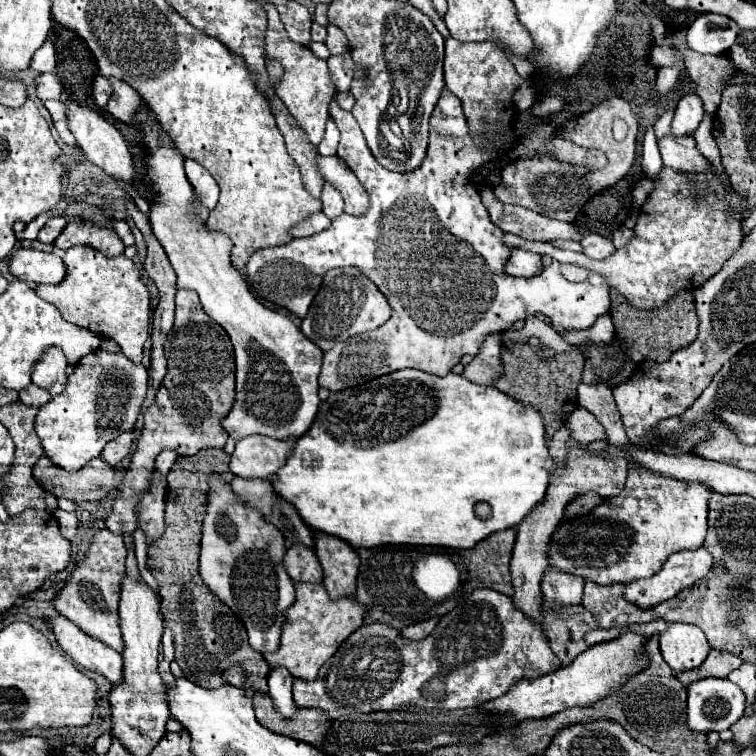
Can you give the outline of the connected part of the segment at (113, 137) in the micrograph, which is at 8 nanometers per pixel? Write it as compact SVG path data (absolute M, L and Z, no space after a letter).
M61 99L65 103L67 109L67 119L69 119L69 129L77 139L77 147L79 151L85 155L87 161L95 163L97 167L101 167L105 173L109 173L111 177L119 177L125 183L133 183L135 181L135 169L133 169L133 159L129 153L129 147L125 143L125 139L121 137L121 133L107 123L97 111L93 111L87 105L81 105L73 99Z

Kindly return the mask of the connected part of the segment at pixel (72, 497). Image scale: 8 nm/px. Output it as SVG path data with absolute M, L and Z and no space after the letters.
M41 457L33 467L33 477L45 491L73 503L101 501L109 495L109 491L117 487L115 469L99 457L75 473L63 471L61 467L55 467L47 457Z

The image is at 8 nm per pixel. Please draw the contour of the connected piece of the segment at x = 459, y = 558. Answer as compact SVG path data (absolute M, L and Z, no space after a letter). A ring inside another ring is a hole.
M511 527L511 529L497 531L497 533L489 535L489 537L483 539L477 547L463 551L463 553L457 551L457 549L449 551L449 553L451 553L451 559L455 561L455 565L457 565L459 571L461 571L463 585L467 587L467 593L471 593L471 591L475 591L475 589L487 588L499 591L499 593L505 593L505 595L513 595L513 585L511 585L511 575L509 575L509 555L513 553L515 537L517 537L517 529ZM467 557L469 557L469 561L472 561L473 567L469 567Z

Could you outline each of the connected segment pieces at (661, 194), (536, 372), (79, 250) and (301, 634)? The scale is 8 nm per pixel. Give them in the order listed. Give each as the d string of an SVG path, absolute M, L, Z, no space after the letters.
M665 167L651 197L639 211L631 241L617 249L605 261L593 261L583 253L553 247L551 243L533 243L531 251L549 255L559 263L573 263L605 275L609 287L617 289L637 309L663 307L669 297L681 289L697 289L739 249L743 241L741 223L727 217L727 207L745 211L745 201L733 191L725 189L715 171L703 175L681 175Z
M505 343L501 353L503 353L505 375L499 381L495 381L497 389L505 391L505 395L515 397L517 401L531 405L535 411L539 411L543 415L545 435L551 437L553 431L557 431L557 427L563 427L569 413L577 407L577 385L581 383L581 373L585 365L581 351L571 349L567 353L557 355L549 363L543 363L541 357L537 355L537 349L531 345Z
M75 245L65 251L65 279L57 285L37 285L35 293L55 305L69 323L85 327L99 337L119 343L123 355L133 363L141 363L143 343L149 337L149 291L141 281L139 267L125 255L105 259L87 245Z
M295 583L297 599L285 611L285 623L281 627L281 645L277 651L263 655L271 669L285 667L295 679L313 681L319 667L337 651L337 647L363 625L365 607L361 607L355 597L345 597L331 601L323 585Z

